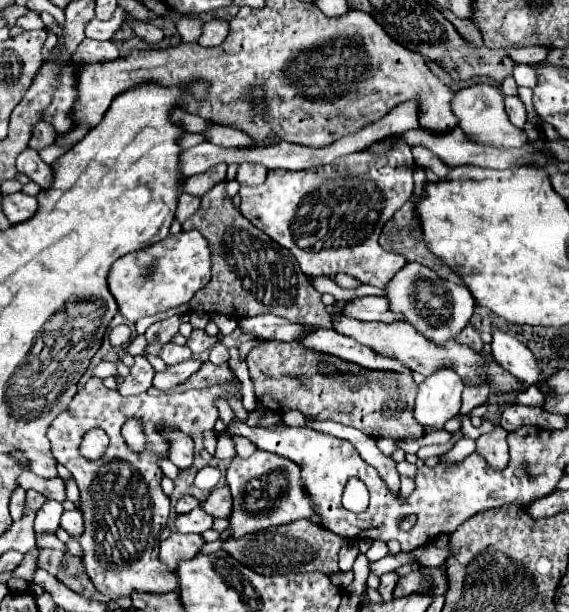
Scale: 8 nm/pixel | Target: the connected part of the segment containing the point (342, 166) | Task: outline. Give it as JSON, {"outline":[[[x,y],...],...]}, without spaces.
{"outline":[[[394,144],[386,156],[374,156],[370,150],[364,150],[360,154],[348,154],[334,164],[316,166],[308,170],[268,170],[268,178],[260,186],[242,186],[240,196],[240,212],[250,220],[256,228],[266,232],[274,242],[288,248],[292,256],[298,260],[300,270],[306,276],[322,276],[322,274],[350,274],[358,278],[362,284],[372,284],[376,288],[386,288],[388,280],[394,278],[396,272],[400,272],[406,264],[404,256],[386,252],[378,244],[378,236],[384,228],[384,224],[392,218],[392,214],[412,198],[414,182],[414,158],[408,144]]]}

